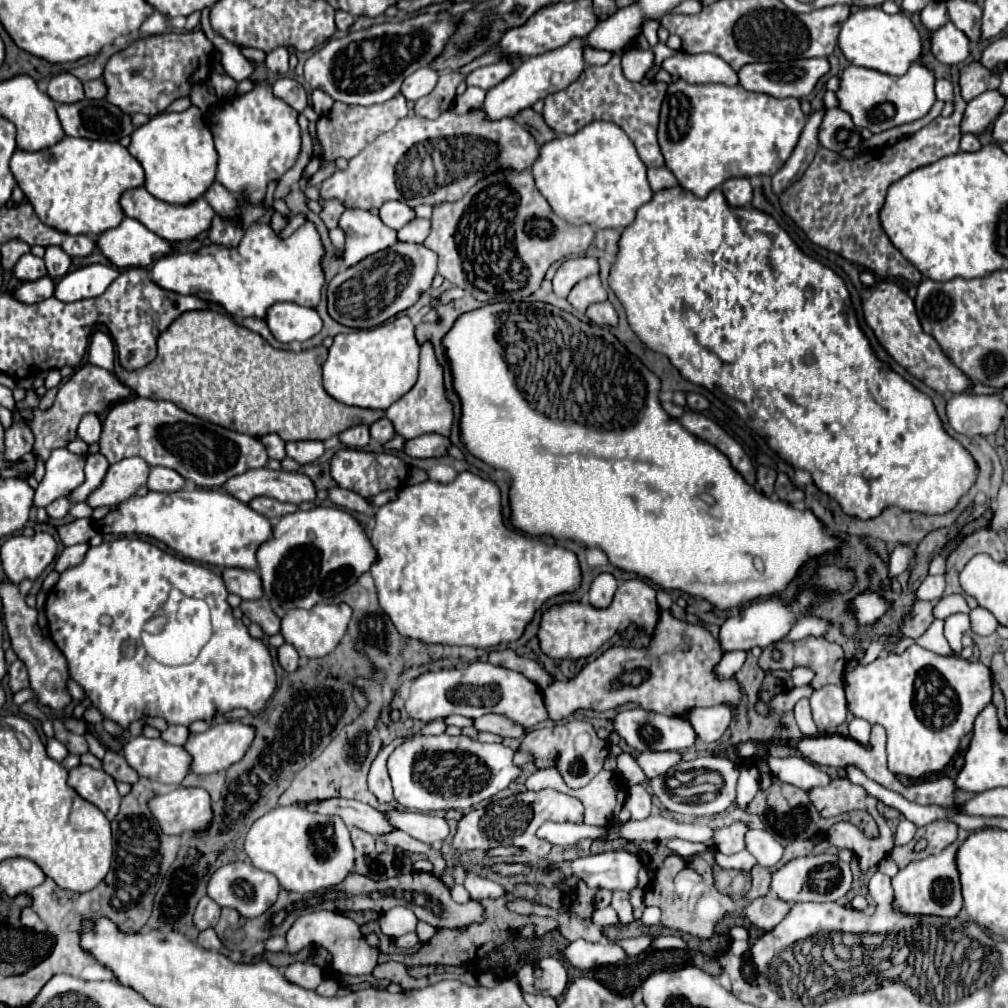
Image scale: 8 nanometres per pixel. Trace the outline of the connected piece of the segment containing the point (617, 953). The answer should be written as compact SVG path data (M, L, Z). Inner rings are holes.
M574 940L562 950L562 958L566 964L578 968L578 970L590 970L594 966L606 966L616 964L626 958L624 950L616 944L602 940L602 942L586 942L586 940Z

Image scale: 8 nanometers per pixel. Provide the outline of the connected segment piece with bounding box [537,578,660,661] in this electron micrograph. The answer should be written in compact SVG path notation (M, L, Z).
M626 580L618 586L618 592L614 596L614 602L606 610L594 610L590 604L578 604L578 602L566 602L560 606L550 608L540 622L540 632L537 637L540 648L550 658L561 661L565 659L578 660L592 656L608 638L612 638L622 628L628 628L628 624L634 622L634 626L642 626L646 634L652 634L656 626L660 610L656 606L656 590L646 584L644 580Z

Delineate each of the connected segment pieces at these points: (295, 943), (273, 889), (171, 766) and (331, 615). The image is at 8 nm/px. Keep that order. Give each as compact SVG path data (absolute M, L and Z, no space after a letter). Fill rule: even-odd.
M326 910L306 914L306 916L298 918L296 924L288 930L286 940L288 940L288 952L290 954L296 954L296 952L300 952L302 948L306 948L310 944L324 946L332 954L332 964L334 964L334 970L338 974L350 974L350 976L372 974L374 966L378 964L378 954L380 952L370 950L370 946L366 946L366 938L362 936L360 926L344 914L326 912Z
M250 862L226 864L220 870L216 870L208 882L208 896L222 908L238 910L244 918L256 918L264 914L276 902L278 892L280 892L280 884L274 878L274 874L262 872L254 868Z
M130 738L124 746L124 756L140 776L162 784L180 786L192 772L192 756L184 746L172 746L162 738Z
M316 604L310 610L294 608L288 610L282 618L282 636L288 644L292 644L300 656L304 658L320 658L330 654L346 634L352 610L346 604Z

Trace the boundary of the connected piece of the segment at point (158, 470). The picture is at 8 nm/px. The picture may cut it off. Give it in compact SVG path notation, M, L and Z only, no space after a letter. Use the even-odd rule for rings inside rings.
M156 466L156 468L150 470L148 490L154 490L154 492L176 492L176 490L182 490L184 484L186 484L186 480L172 468Z

